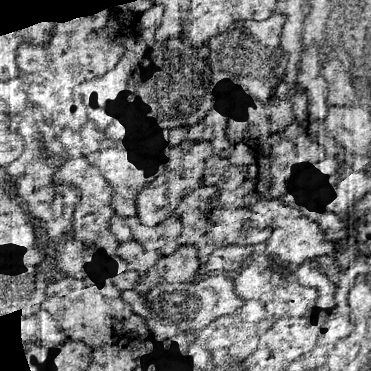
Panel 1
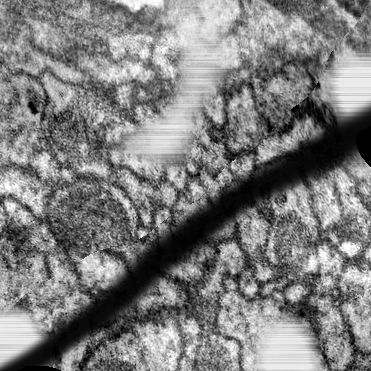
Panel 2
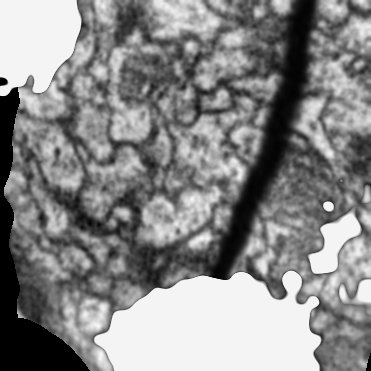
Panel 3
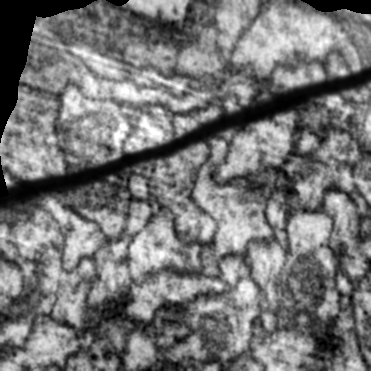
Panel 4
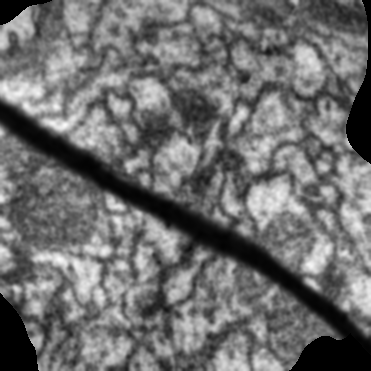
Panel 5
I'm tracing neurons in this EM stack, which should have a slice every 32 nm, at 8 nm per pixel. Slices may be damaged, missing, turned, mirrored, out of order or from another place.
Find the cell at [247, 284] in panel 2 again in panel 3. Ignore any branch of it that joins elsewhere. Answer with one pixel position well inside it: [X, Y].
[188, 47]

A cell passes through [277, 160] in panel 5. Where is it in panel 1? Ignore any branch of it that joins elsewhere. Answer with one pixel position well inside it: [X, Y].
[226, 343]

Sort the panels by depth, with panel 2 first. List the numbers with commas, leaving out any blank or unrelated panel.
2, 1, 3, 4, 5

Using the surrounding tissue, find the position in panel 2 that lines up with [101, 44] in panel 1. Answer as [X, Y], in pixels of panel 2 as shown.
[24, 271]

